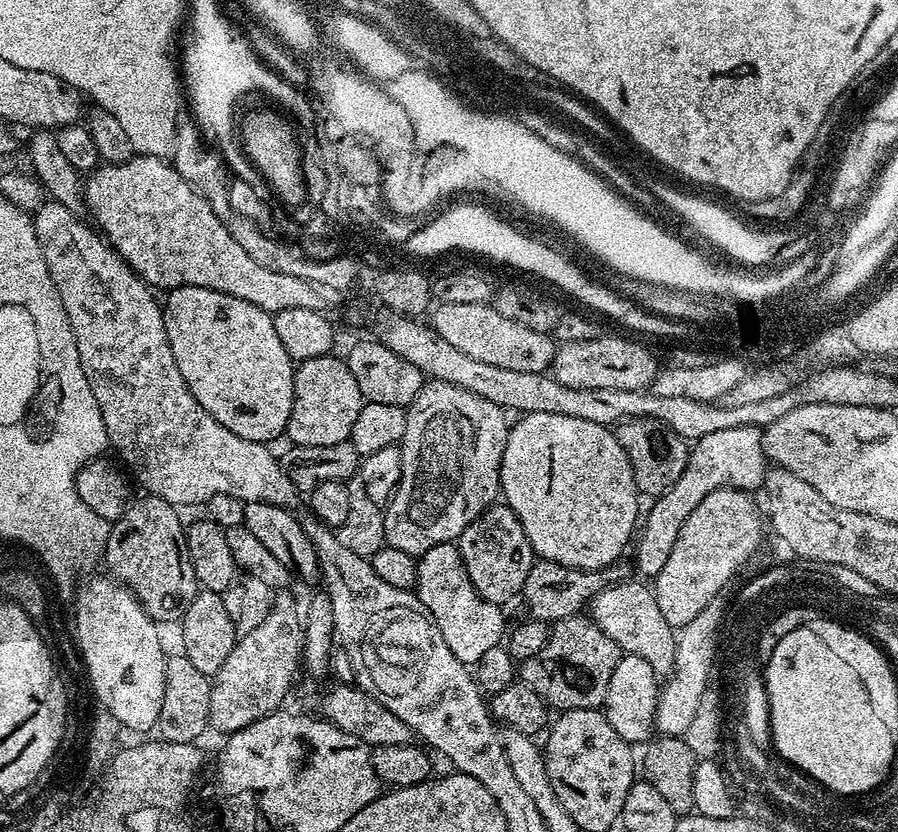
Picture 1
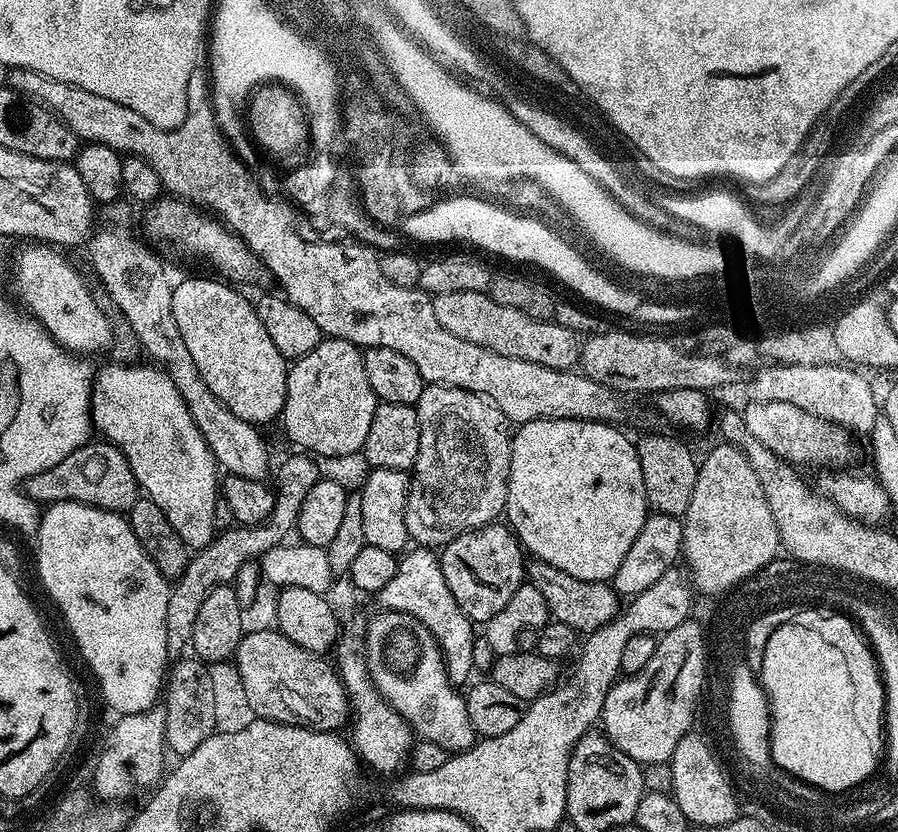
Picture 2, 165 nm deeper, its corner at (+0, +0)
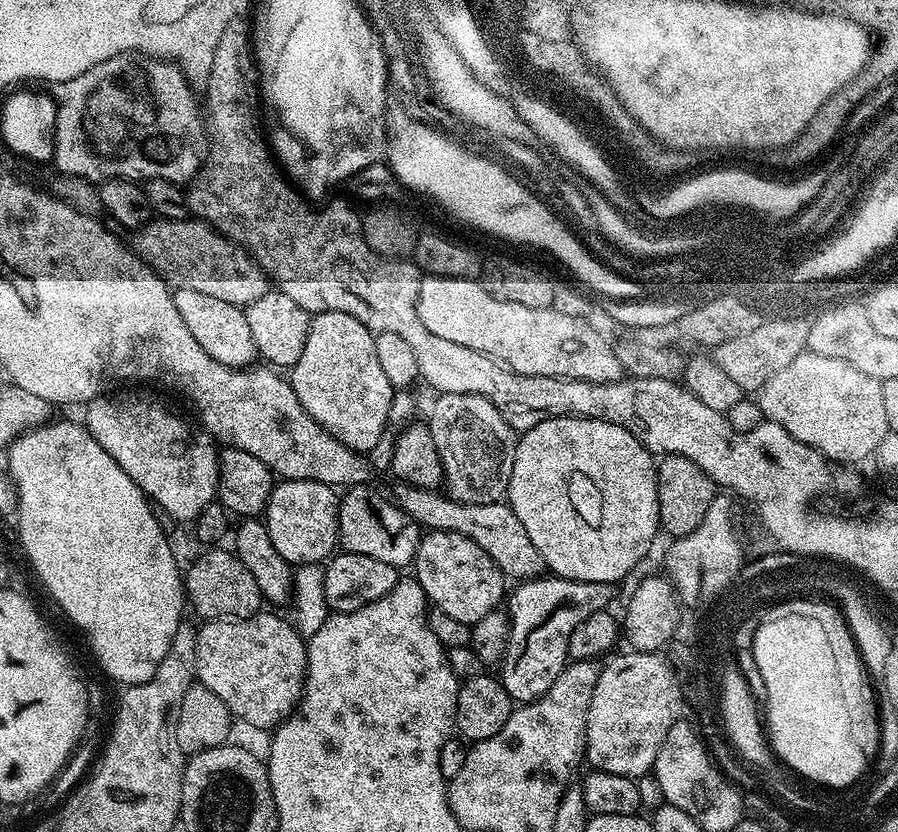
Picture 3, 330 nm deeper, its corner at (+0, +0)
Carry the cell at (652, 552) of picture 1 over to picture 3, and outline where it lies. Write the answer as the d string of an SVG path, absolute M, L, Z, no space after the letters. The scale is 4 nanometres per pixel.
M541 574L517 583L506 600L508 641L498 665L498 679L506 694L517 705L537 700L562 674L569 663L568 643L578 622L586 622L590 614L605 611L612 600L613 585L580 583L555 574Z

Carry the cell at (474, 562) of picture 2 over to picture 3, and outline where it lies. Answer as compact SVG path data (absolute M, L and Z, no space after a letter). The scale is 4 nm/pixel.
M429 531L427 534L421 535L420 544L416 547L415 568L414 578L422 586L425 597L431 603L433 600L436 603L433 605L439 611L450 614L450 618L469 626L486 618L486 614L497 611L506 596L506 588L504 592L506 577L500 567L492 561L490 554L486 554L486 550L482 550L482 546L474 546L474 542L470 542L470 538L466 538L462 534Z

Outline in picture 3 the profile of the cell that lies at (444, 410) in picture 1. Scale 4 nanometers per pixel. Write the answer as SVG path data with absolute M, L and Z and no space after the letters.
M440 394L435 399L426 423L438 450L447 495L462 504L503 501L514 466L517 433L491 402L478 394Z

